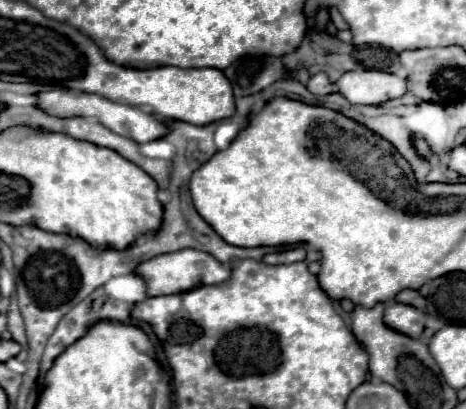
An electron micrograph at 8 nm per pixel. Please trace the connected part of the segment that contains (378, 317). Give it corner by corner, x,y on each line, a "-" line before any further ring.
377,303
373,309
365,309
361,305
355,305
351,317
353,317
353,323
351,323
353,333
365,345
365,349
367,349
367,353
371,357
369,359
369,371
371,371
373,377
377,377
381,381
387,381
393,387
397,387
399,391
403,391
403,381
401,381
401,377
397,373
397,365
399,365
401,355
413,355
415,359
421,361
421,365
425,365
425,369
439,369
423,341
413,339
413,337
409,337
405,333
399,333
399,331
391,329
389,325
385,325
385,321
383,321
383,303

